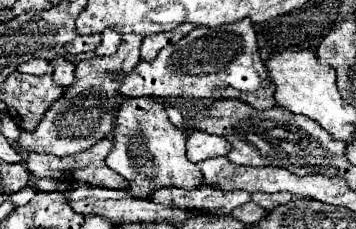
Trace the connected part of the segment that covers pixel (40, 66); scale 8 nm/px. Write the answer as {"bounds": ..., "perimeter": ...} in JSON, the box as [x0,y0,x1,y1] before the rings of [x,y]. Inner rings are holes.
{"bounds":[18,59,52,75],"perimeter":[[[32,59],[32,61],[26,61],[24,65],[20,65],[18,71],[20,73],[30,73],[30,75],[44,75],[44,73],[52,73],[52,67],[50,67],[48,61]]]}

